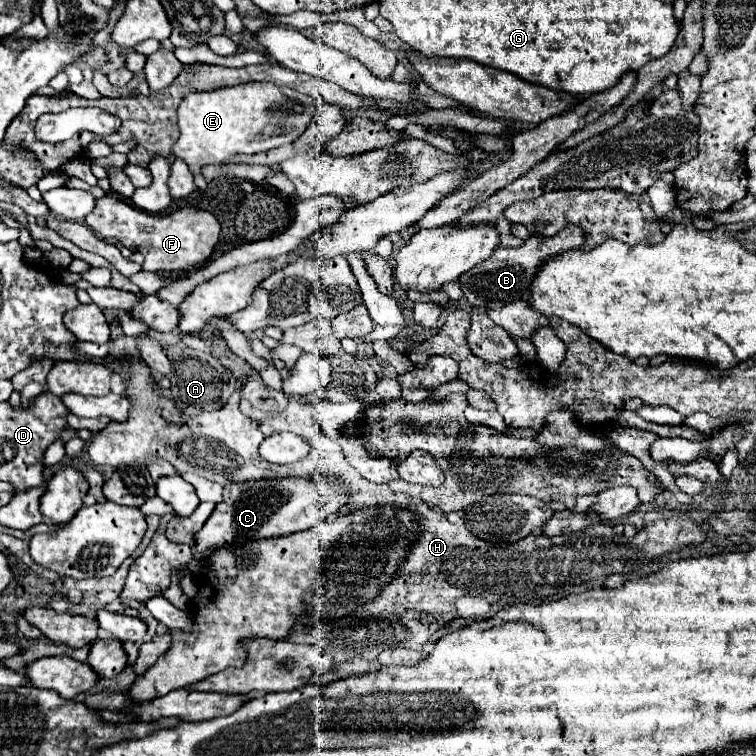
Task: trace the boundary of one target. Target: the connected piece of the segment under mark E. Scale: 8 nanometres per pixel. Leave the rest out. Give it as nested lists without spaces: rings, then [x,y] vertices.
[[[246,83],[214,91],[194,91],[178,107],[180,137],[172,155],[184,159],[188,167],[224,163],[234,153],[262,153],[298,139],[316,117],[320,103],[296,89],[272,83]]]

